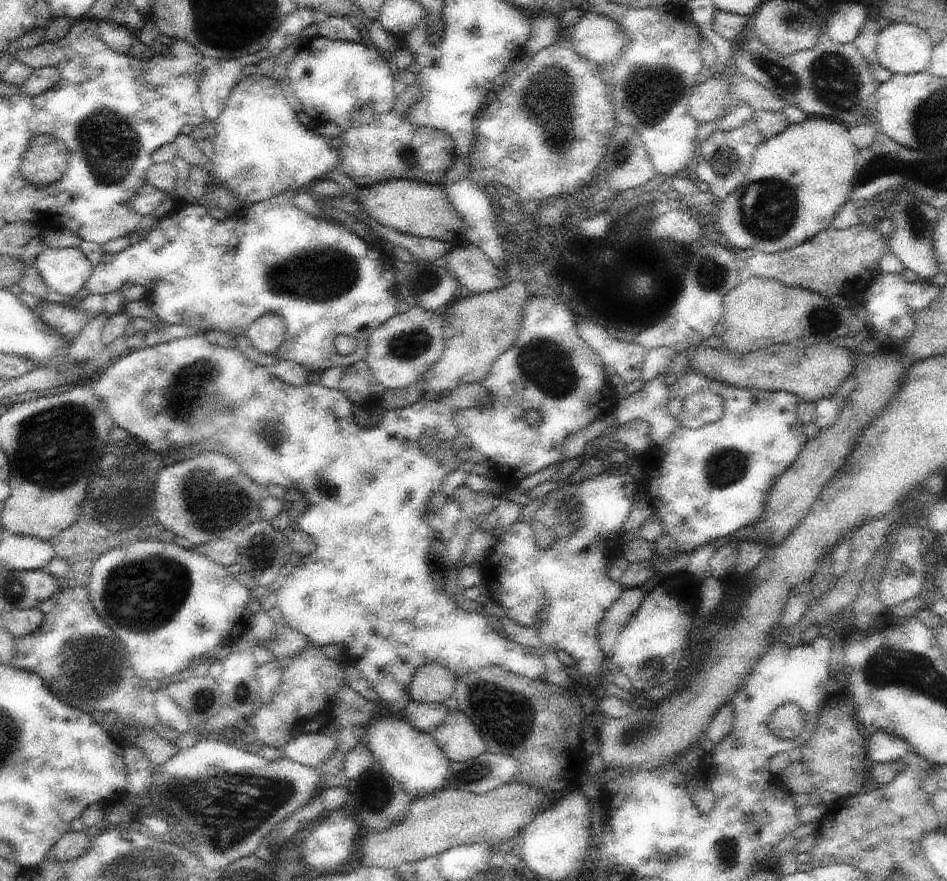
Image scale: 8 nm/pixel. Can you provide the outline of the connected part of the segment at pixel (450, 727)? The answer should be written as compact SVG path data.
M450 710L432 736L450 761L475 759L486 750L480 732L460 710Z

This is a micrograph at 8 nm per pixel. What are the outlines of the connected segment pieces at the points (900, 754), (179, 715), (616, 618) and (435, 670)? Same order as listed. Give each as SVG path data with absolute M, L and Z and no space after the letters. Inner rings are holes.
M884 729L868 736L867 758L870 764L894 762L908 756L911 746L903 738Z
M163 684L160 687L160 690L156 691L155 709L156 709L158 718L159 718L159 722L161 724L163 724L164 726L168 726L168 728L172 728L172 729L176 730L176 732L179 732L180 734L184 734L185 732L188 732L188 730L190 730L192 728L192 729L197 730L196 733L198 733L204 737L210 736L210 733L205 732L205 731L200 732L200 730L194 728L193 724L191 723L189 714L181 706L178 706L178 704L176 704L176 702L174 702L174 700L172 700L172 698L170 698L170 696L168 696L166 684Z
M640 587L624 589L620 598L606 611L606 616L600 621L598 635L600 648L606 658L612 660L620 633L636 614L645 596L646 592Z
M440 663L418 667L410 683L410 698L417 703L446 702L454 694L456 678Z

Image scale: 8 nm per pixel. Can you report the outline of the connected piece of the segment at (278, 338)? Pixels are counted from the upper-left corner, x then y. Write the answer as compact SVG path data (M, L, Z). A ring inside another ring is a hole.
M276 313L261 316L245 334L254 348L266 354L276 354L287 333L286 321Z

